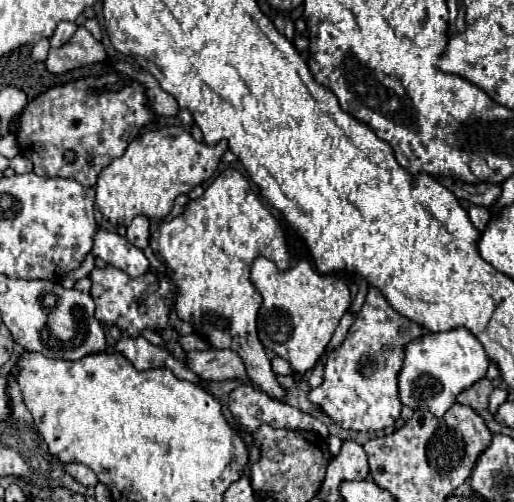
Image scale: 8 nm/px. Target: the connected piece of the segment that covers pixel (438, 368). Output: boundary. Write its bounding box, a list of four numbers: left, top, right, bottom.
[398,328,490,418]

